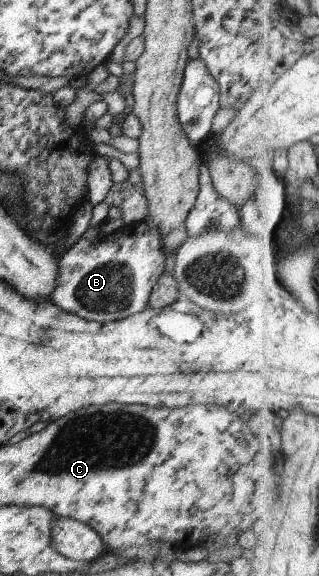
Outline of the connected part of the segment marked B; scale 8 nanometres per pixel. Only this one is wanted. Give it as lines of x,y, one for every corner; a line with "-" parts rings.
142,220
123,225
115,232
96,236
92,240
79,238
69,250
60,256
57,264
57,286
49,296
50,300
80,318
105,323
125,319
147,308
149,294
164,268
166,255
160,251
157,226

